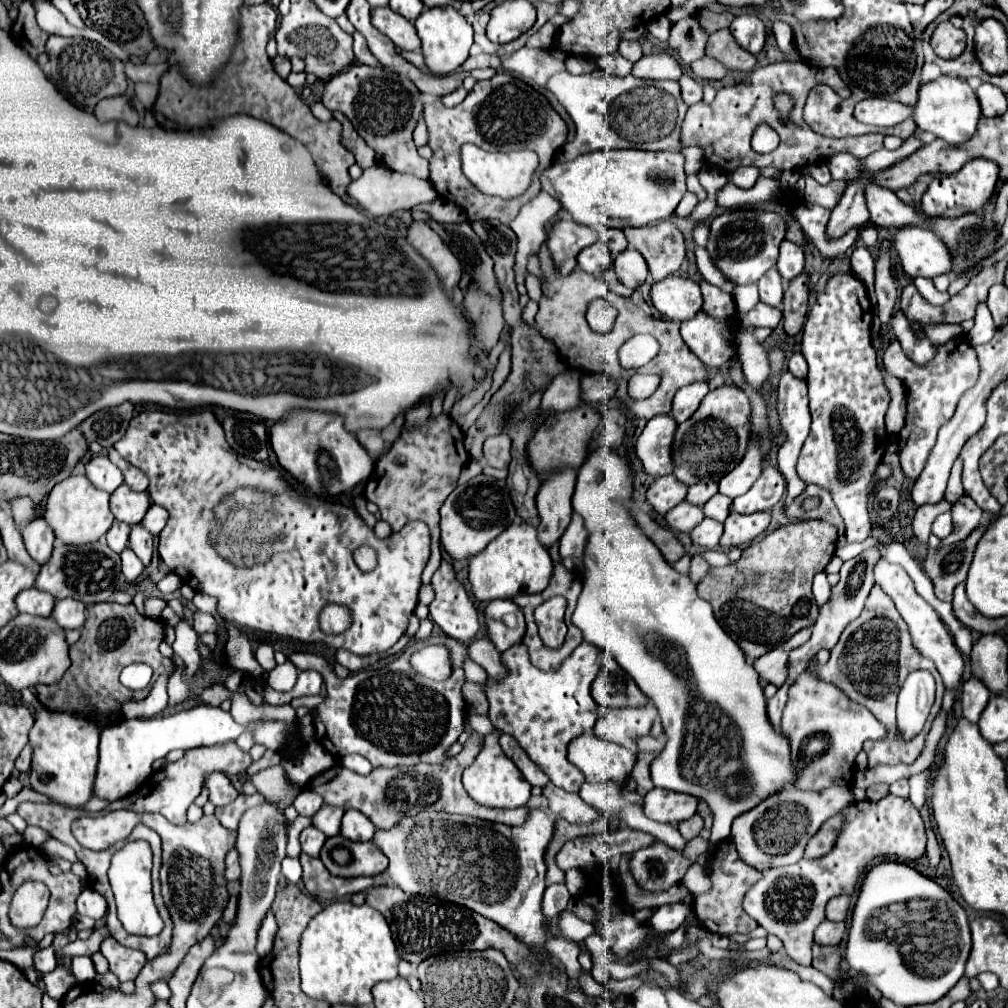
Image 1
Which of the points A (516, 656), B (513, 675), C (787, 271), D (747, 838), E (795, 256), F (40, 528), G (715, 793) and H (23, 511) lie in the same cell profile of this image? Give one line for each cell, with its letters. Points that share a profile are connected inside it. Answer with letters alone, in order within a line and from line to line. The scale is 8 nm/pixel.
A B
C E
D
F
G
H

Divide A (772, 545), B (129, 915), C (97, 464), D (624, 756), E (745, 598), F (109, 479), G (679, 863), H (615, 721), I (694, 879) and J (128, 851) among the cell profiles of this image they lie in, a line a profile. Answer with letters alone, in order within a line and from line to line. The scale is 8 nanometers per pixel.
A E
B J
C F
D
G
H
I

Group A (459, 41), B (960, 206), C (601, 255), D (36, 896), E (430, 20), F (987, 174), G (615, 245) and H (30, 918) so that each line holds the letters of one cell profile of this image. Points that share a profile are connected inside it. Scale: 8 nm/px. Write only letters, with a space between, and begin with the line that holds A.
A E
B F
C
D H
G

